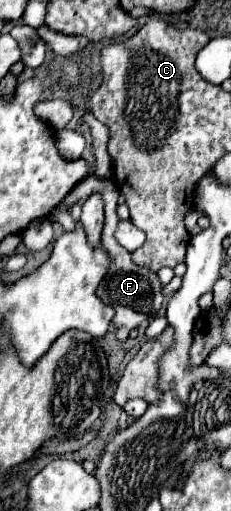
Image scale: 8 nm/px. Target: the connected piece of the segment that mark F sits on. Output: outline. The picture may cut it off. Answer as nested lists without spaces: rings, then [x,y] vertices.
[[[89,175],[85,181],[81,181],[71,193],[75,193],[75,197],[89,197],[91,193],[99,193],[105,201],[105,227],[103,227],[103,241],[101,241],[101,247],[109,253],[111,257],[111,265],[109,265],[109,271],[107,271],[107,277],[103,277],[103,281],[99,283],[99,289],[97,289],[97,297],[105,303],[105,305],[111,305],[115,309],[115,317],[113,317],[113,323],[115,323],[115,335],[119,341],[125,341],[129,337],[129,333],[139,327],[145,319],[153,319],[157,315],[157,311],[161,309],[163,305],[163,285],[159,283],[157,275],[141,265],[135,265],[131,261],[131,253],[127,249],[123,249],[117,239],[115,239],[115,229],[117,229],[117,223],[119,223],[119,217],[115,213],[117,209],[117,197],[119,197],[119,189],[117,185],[111,181],[111,179],[101,179],[97,175]]]

